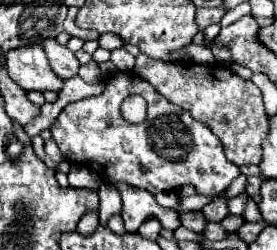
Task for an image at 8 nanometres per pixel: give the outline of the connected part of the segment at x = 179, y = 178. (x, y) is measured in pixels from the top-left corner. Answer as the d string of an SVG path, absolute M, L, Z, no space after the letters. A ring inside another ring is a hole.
M115 73L113 77L107 79L107 87L101 95L81 99L77 103L69 103L61 111L57 121L51 125L51 133L53 133L53 139L59 145L61 153L65 155L65 159L83 163L95 173L97 173L97 169L101 169L109 181L123 181L127 185L145 188L153 195L168 189L169 191L179 189L181 185L193 185L197 189L197 195L215 197L239 175L239 167L227 161L221 141L209 131L209 127L205 123L195 121L187 111L169 103L147 81L143 81L135 73ZM129 95L141 95L147 101L147 121L145 123L131 125L131 123L123 121L119 111L115 109L115 107L121 107L123 99Z

